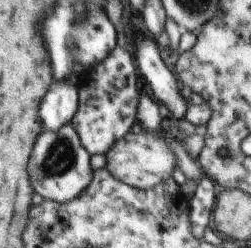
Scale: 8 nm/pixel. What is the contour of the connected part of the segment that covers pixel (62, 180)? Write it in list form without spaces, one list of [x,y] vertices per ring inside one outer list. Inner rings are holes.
[[[73,123],[60,126],[58,131],[41,132],[35,140],[27,166],[35,192],[39,192],[39,196],[43,196],[45,201],[57,201],[61,204],[77,198],[79,193],[89,186],[94,175],[89,163],[90,158],[91,155],[81,144]]]

